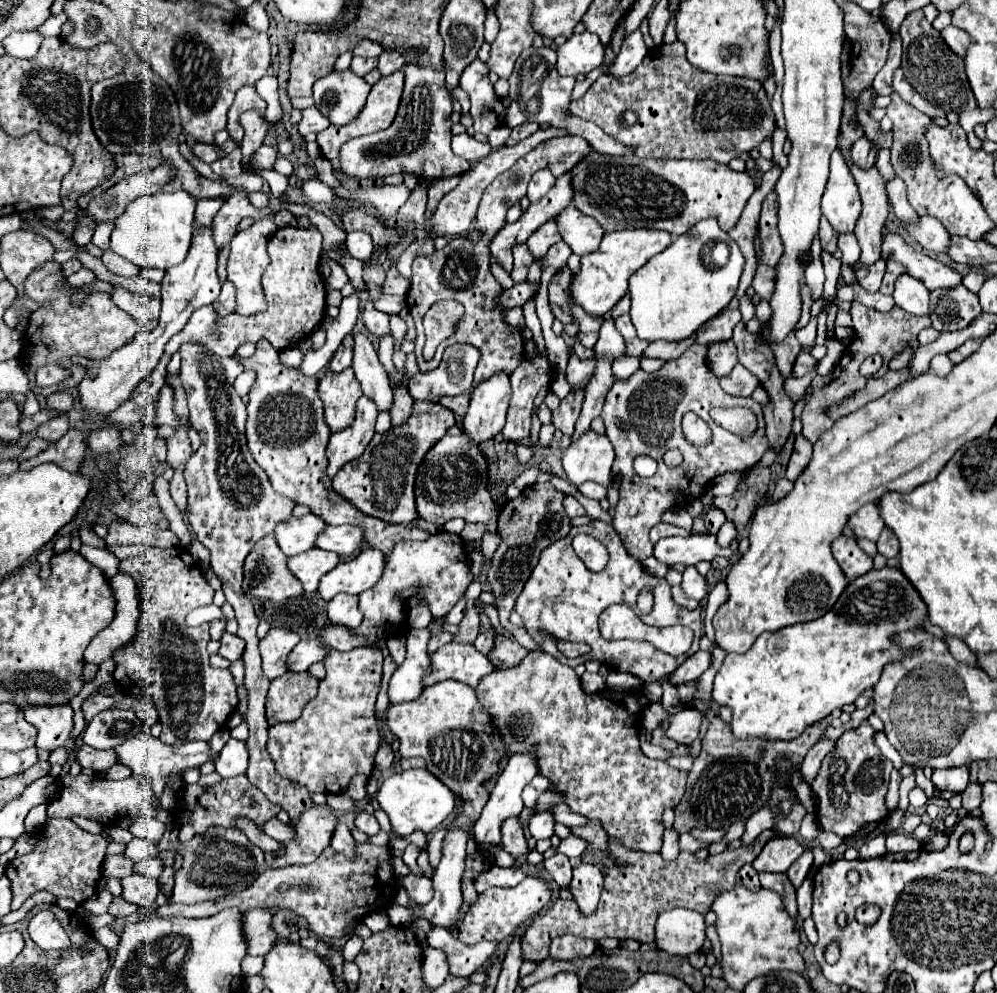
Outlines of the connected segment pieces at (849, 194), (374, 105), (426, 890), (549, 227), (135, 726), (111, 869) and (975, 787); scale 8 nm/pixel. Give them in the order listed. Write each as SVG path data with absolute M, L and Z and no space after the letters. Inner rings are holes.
M833 151L831 175L821 199L821 211L837 235L855 231L857 219L861 215L861 199L841 151Z
M395 71L387 77L381 77L373 87L371 87L371 93L367 97L367 105L365 109L361 111L361 115L357 117L357 121L353 123L347 123L347 125L341 125L341 127L327 127L325 131L317 133L317 143L319 143L319 149L323 153L323 157L327 157L327 153L333 153L339 149L341 143L353 139L353 137L361 137L361 135L367 135L367 133L375 133L375 131L381 131L381 129L387 129L393 119L395 119L395 113L397 113L397 107L399 107L399 99L401 99L401 93L403 93L403 71ZM331 141L339 141L337 147L331 143Z
M413 871L403 881L405 889L409 891L409 897L421 905L425 905L433 897L433 883L427 875L415 875Z
M555 217L549 219L545 225L541 225L529 239L527 239L527 245L533 253L533 257L543 257L547 253L547 249L551 245L555 245L557 241L561 241L561 235L557 231L557 223L555 223Z
M107 709L91 719L83 733L83 743L95 749L115 749L141 731L141 721L133 711Z
M107 855L107 863L103 865L103 873L107 879L123 879L133 873L133 861L125 855Z
M969 783L969 787L961 793L963 797L963 809L971 811L981 805L981 785L979 783Z

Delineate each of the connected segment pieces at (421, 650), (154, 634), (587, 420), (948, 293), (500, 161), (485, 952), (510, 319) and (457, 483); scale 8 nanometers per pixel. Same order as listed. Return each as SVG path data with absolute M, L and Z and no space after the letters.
M427 628L411 629L407 637L407 659L393 673L389 681L391 703L403 703L417 699L425 685L423 677L431 673L431 659L427 653L430 632Z
M183 547L149 549L139 557L121 561L119 569L135 579L140 617L133 645L125 651L117 649L113 653L113 659L117 661L117 669L113 673L115 681L129 695L147 695L153 699L163 725L163 733L159 735L163 743L183 745L195 739L209 741L225 727L227 717L239 703L235 691L237 685L231 671L215 669L209 663L209 623L199 627L189 627L185 623L185 617L195 609L193 603L201 607L201 603L209 605L213 601L211 585L205 583L201 569Z
M595 357L595 359L597 359L597 369L595 369L593 379L587 385L585 399L583 399L583 409L581 409L581 415L577 419L571 443L581 439L585 435L585 431L591 429L591 421L601 415L601 407L603 407L605 395L607 395L609 387L613 385L611 359L599 359L599 357Z
M963 283L951 287L951 289L935 289L931 291L931 305L929 305L929 319L937 331L957 331L965 329L977 315L981 313L979 299L975 293L971 293Z
M549 127L549 129L539 129L535 131L531 137L527 137L525 141L517 143L515 147L499 147L495 149L493 153L489 153L483 161L479 161L477 165L473 165L465 175L461 175L461 181L455 189L451 189L449 193L443 195L443 199L439 201L439 207L433 211L431 215L431 237L459 237L459 235L465 235L473 223L475 223L475 217L477 217L477 209L479 209L479 201L487 189L487 185L499 175L499 173L505 173L519 157L527 155L531 149L535 149L541 141L549 139L549 137L557 137L557 135L565 135L565 131L561 129L555 129L555 127Z
M431 927L431 931L427 933L427 945L431 947L439 947L445 953L449 953L449 967L453 975L465 977L475 973L477 969L481 969L497 951L499 943L495 941L483 941L483 943L475 943L475 945L467 945L461 943L457 937L443 937L443 927Z
M515 307L504 312L504 322L507 325L522 328L525 326L525 318L521 307Z
M467 433L459 437L447 435L437 443L437 447L433 447L433 451L429 451L425 463L421 463L421 471L417 473L417 513L421 519L435 523L439 527L453 517L463 517L467 523L483 523L487 533L497 531L495 525L497 525L499 505L493 501L489 493L489 459L483 455L481 447Z

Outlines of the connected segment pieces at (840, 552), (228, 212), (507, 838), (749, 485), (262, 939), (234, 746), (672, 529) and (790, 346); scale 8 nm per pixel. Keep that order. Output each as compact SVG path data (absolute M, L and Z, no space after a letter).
M841 535L839 539L835 539L833 557L839 563L839 567L843 569L845 577L849 577L849 581L853 581L857 575L867 573L873 567L873 559L865 551L859 549L859 545L853 537Z
M237 189L219 209L217 217L213 219L213 237L217 239L217 249L221 249L225 243L231 241L231 237L237 231L237 225L243 217L257 217L261 215L261 209L253 207L247 193L243 189Z
M513 817L513 819L507 819L503 825L501 825L501 831L503 831L503 849L513 857L513 859L519 859L523 855L529 853L529 847L527 847L527 841L525 841L525 833L523 833L523 827L519 823L519 817Z
M751 469L733 495L715 497L713 503L725 511L727 519L735 521L737 531L743 531L743 527L749 523L755 509L759 507L761 499L767 495L767 485L769 469Z
M269 909L243 911L245 933L249 935L249 955L267 955L279 941L273 929L273 913Z
M229 739L219 753L219 759L215 761L215 771L225 779L237 777L247 773L247 763L249 763L247 741Z
M657 523L655 527L653 527L653 531L651 531L651 543L657 543L659 539L663 539L663 537L673 537L673 535L681 535L681 537L689 537L691 535L691 531L687 531L687 529L679 529L679 527L675 527L675 525L669 525L669 523Z
M789 335L789 339L785 339L785 343L781 343L781 347L773 347L775 353L775 361L777 361L777 369L781 371L781 375L787 379L793 373L793 363L797 359L797 355L801 353L801 345L795 339L795 335Z

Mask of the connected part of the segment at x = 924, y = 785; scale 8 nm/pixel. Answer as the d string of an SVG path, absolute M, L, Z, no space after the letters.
M915 767L914 770L916 773L916 784L917 784L917 786L919 788L921 788L929 798L932 798L935 787L934 787L931 779L928 779L925 777L922 768Z

